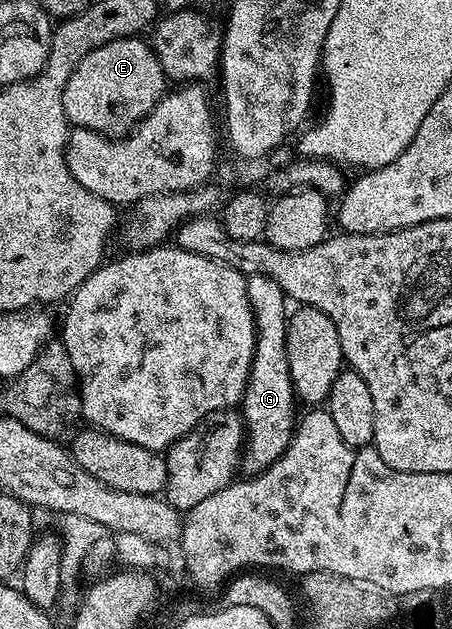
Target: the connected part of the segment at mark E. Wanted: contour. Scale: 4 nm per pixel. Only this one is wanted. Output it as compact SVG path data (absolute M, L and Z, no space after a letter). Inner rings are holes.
M147 38L111 39L78 61L70 81L66 81L62 105L72 127L85 127L118 139L140 126L156 108L156 102L166 93L164 83L164 70Z

